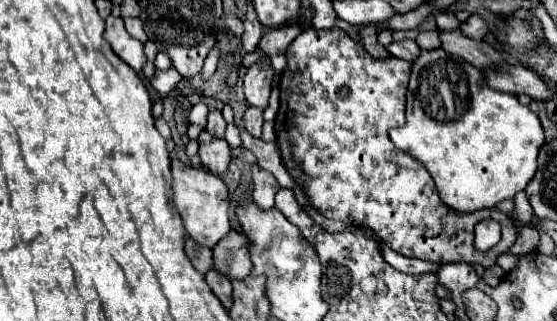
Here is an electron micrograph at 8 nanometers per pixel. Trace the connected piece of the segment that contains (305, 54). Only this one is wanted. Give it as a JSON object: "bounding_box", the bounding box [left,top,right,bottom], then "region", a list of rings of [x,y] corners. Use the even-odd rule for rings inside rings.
{"bounding_box":[274,27,518,269],"region":[[[308,27],[308,29],[304,29],[304,31],[290,43],[290,49],[286,49],[286,59],[288,59],[286,69],[284,69],[282,75],[280,75],[280,111],[278,111],[276,121],[274,121],[276,139],[278,139],[278,145],[280,145],[280,155],[282,155],[282,163],[284,163],[286,171],[290,173],[290,177],[294,179],[294,183],[298,183],[298,185],[302,187],[302,191],[306,193],[310,205],[314,205],[326,219],[340,219],[340,221],[350,219],[350,221],[354,221],[354,223],[358,223],[358,225],[366,225],[366,227],[370,227],[370,229],[380,237],[382,243],[386,243],[386,245],[388,245],[390,249],[394,249],[396,253],[400,253],[400,255],[404,255],[404,257],[426,259],[426,261],[432,261],[432,263],[438,263],[438,265],[442,265],[442,263],[460,263],[460,261],[464,261],[464,263],[470,263],[470,265],[478,263],[478,265],[482,265],[482,267],[488,269],[488,267],[492,267],[492,265],[496,263],[498,255],[502,255],[504,251],[510,249],[510,245],[516,241],[516,233],[518,233],[518,231],[516,231],[516,227],[512,225],[512,221],[510,221],[508,215],[504,215],[504,213],[498,211],[498,209],[480,209],[480,211],[474,211],[474,213],[458,213],[458,211],[446,207],[446,205],[440,201],[438,193],[436,193],[436,187],[434,187],[434,181],[432,181],[430,173],[428,173],[418,161],[410,159],[410,155],[406,155],[406,153],[400,151],[400,149],[396,149],[394,143],[390,141],[388,129],[390,129],[390,127],[400,127],[400,125],[404,123],[404,103],[406,103],[406,97],[404,97],[404,95],[406,95],[406,83],[408,83],[408,77],[410,77],[410,65],[412,65],[412,63],[408,63],[408,61],[404,61],[404,59],[398,59],[398,57],[392,57],[392,55],[388,55],[386,59],[374,59],[374,57],[370,57],[370,53],[362,47],[362,43],[356,43],[352,37],[348,37],[348,35],[346,35],[342,29],[338,29],[338,27],[332,27],[332,29]],[[342,89],[348,89],[348,95],[346,95],[346,97],[340,95]],[[484,217],[490,217],[490,219],[498,221],[500,227],[502,227],[502,239],[500,239],[500,243],[498,243],[496,247],[492,247],[490,251],[486,251],[486,253],[476,251],[476,247],[474,247],[474,225],[476,225],[478,221],[482,221]]]}

